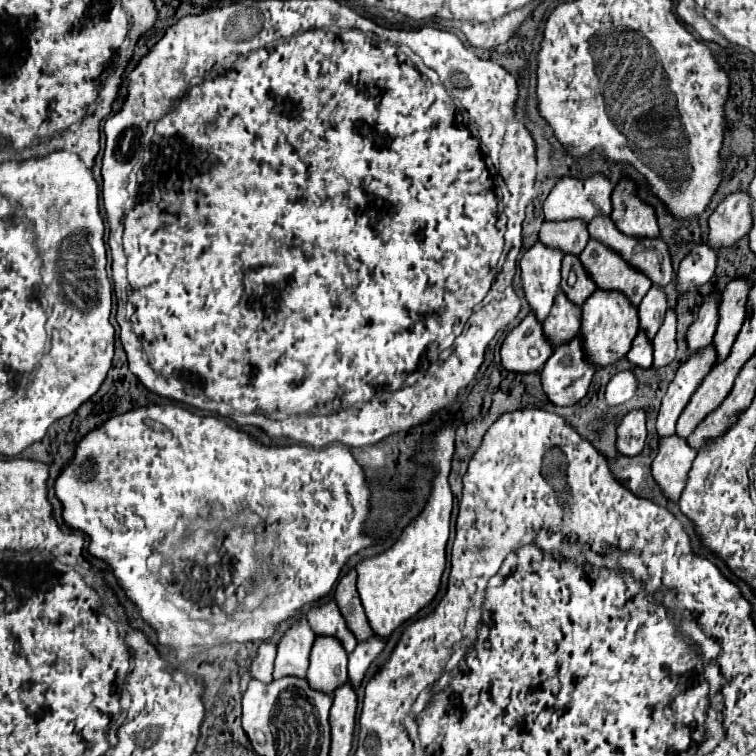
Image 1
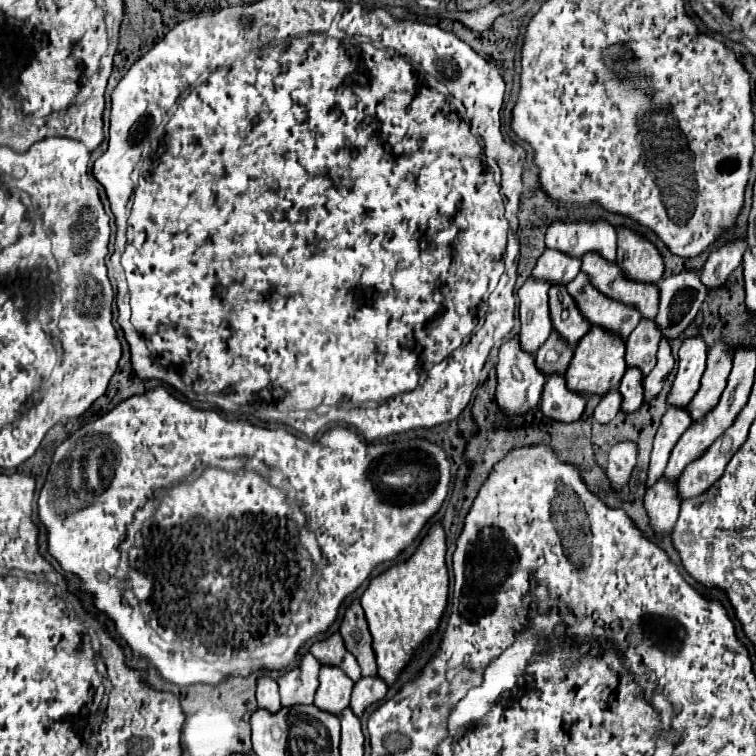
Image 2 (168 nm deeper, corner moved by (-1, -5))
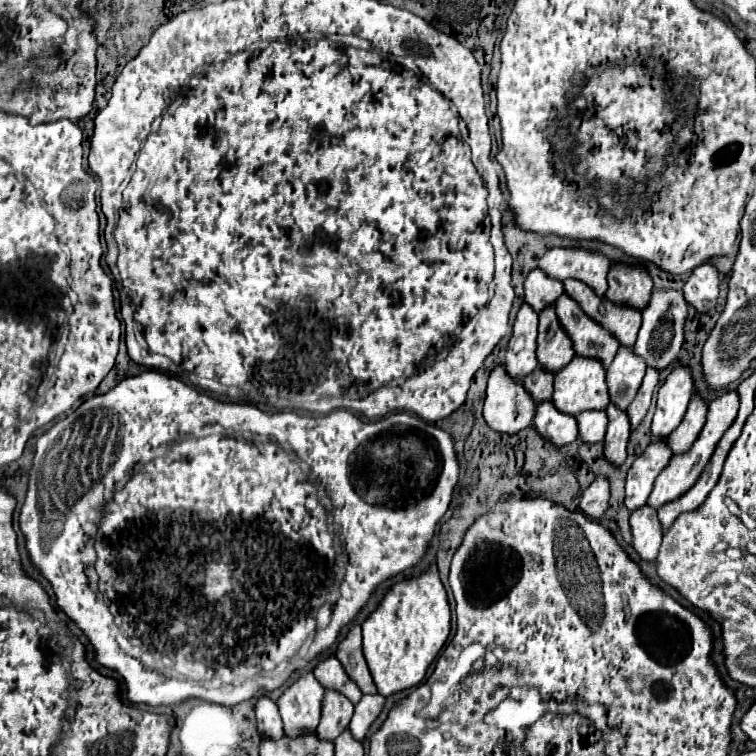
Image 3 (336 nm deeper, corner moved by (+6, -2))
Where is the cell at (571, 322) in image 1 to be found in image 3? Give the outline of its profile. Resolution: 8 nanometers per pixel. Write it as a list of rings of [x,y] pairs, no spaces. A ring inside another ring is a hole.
[[[536,367],[532,373],[528,373],[528,377],[524,377],[524,387],[532,395],[532,399],[540,403],[552,397],[552,381],[554,381],[554,373],[548,373],[548,369]]]

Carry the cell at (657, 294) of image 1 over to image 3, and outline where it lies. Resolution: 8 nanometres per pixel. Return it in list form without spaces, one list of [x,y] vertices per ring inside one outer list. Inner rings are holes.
[[[618,349],[612,365],[608,367],[608,391],[610,391],[610,401],[614,401],[620,409],[626,409],[646,373],[644,361],[632,353],[632,349]]]

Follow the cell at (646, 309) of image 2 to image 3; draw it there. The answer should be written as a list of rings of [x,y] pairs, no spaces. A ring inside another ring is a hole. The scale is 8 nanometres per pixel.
[[[564,281],[564,291],[576,299],[594,321],[612,331],[620,345],[634,345],[642,321],[640,309],[632,309],[630,305],[616,305],[614,301],[608,301],[608,297],[592,293],[584,281]]]

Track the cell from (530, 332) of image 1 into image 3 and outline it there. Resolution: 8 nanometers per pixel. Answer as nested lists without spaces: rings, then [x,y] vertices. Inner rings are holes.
[[[496,365],[488,377],[484,399],[484,419],[498,433],[518,433],[532,423],[536,403],[528,397],[524,385],[506,373],[504,365]]]

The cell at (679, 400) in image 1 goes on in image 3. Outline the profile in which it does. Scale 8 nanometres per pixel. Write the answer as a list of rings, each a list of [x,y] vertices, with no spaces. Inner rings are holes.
[[[654,437],[652,443],[646,447],[646,451],[632,463],[626,477],[626,499],[624,499],[630,511],[646,505],[648,493],[652,493],[654,479],[670,461],[670,457],[672,451],[668,449],[668,439],[656,441]]]

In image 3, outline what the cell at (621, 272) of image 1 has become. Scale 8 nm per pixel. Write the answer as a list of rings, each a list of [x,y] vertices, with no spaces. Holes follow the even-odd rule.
[[[562,293],[556,299],[556,313],[578,355],[600,359],[606,367],[612,363],[612,357],[620,347],[616,345],[616,337],[612,337],[612,333],[604,333],[604,329],[600,329],[596,321],[580,311],[580,305],[576,305],[576,301],[568,297],[568,293]]]

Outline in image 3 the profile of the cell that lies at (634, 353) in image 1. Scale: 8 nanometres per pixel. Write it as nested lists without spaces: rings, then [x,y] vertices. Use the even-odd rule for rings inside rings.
[[[610,403],[606,415],[608,415],[608,431],[604,439],[604,455],[616,465],[620,465],[626,459],[626,441],[630,435],[628,413]]]

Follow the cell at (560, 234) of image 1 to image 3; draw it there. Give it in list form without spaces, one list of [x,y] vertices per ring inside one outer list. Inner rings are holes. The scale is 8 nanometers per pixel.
[[[532,269],[524,281],[524,299],[540,313],[548,303],[554,303],[564,293],[562,281],[552,281],[542,269]]]

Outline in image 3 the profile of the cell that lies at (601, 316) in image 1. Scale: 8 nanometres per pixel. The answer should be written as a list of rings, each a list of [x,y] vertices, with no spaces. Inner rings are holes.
[[[574,357],[554,377],[552,403],[570,415],[586,409],[606,409],[610,397],[604,365],[600,361],[588,361],[588,357]]]

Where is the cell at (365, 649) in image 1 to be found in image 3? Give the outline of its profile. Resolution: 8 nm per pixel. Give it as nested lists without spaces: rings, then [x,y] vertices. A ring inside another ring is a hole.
[[[374,693],[374,695],[362,695],[362,699],[354,705],[354,715],[352,715],[352,721],[350,721],[350,731],[352,735],[362,741],[370,723],[380,715],[382,711],[382,705],[384,705],[384,697]]]

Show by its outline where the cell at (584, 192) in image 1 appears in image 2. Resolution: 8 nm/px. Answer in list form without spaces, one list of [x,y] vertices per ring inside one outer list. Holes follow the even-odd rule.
[[[553,222],[545,238],[547,248],[559,250],[573,258],[583,258],[589,252],[599,254],[603,260],[615,260],[617,236],[607,222]]]

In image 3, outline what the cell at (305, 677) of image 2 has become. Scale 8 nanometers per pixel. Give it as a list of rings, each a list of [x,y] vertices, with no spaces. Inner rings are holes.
[[[312,671],[302,673],[290,687],[284,689],[284,693],[278,697],[278,709],[288,735],[296,737],[302,729],[316,729],[322,693],[324,687],[320,681],[316,681]]]

